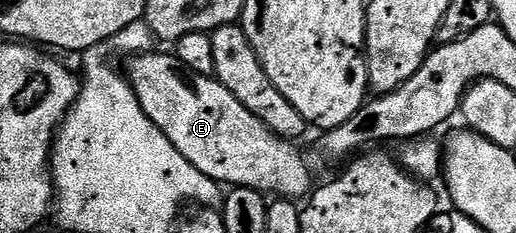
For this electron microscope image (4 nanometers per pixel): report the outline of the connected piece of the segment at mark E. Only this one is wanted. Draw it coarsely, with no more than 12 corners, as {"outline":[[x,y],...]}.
{"outline":[[173,52],[139,53],[140,107],[226,187],[311,192],[295,142]]}

